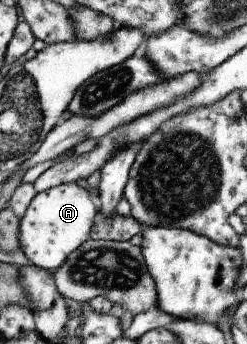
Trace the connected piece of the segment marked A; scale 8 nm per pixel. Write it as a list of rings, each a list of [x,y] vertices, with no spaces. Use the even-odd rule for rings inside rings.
[[[69,182],[38,193],[31,200],[23,217],[20,217],[19,249],[33,266],[54,271],[65,263],[71,252],[89,239],[88,235],[99,211],[98,201],[90,194],[75,182]]]

